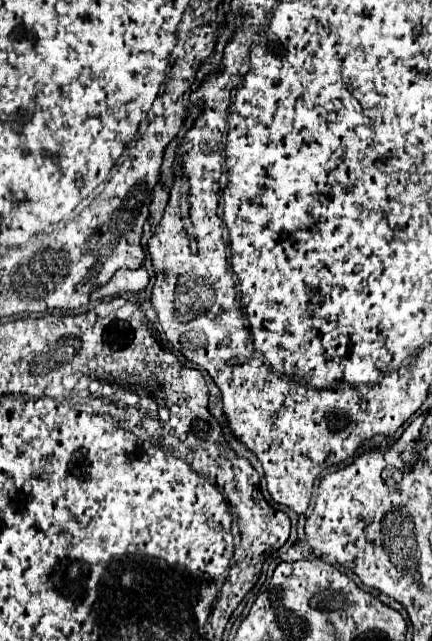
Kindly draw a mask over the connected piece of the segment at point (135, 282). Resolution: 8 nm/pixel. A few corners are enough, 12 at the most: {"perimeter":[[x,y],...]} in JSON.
{"perimeter":[[121,268],[89,300],[139,292],[147,286],[145,268]]}

